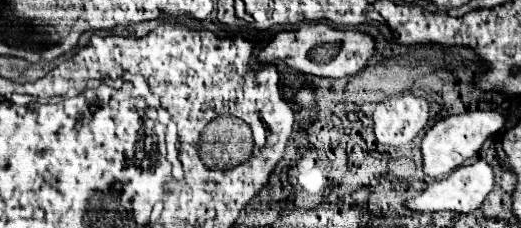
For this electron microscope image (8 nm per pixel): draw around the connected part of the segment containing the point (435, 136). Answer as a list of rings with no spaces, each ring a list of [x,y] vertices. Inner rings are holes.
[[[475,110],[475,112],[465,112],[457,116],[449,116],[445,120],[439,120],[435,126],[427,130],[427,134],[421,140],[421,154],[423,154],[423,172],[431,178],[441,178],[459,168],[467,158],[475,156],[483,142],[499,132],[503,128],[505,120],[499,112],[491,110]]]

